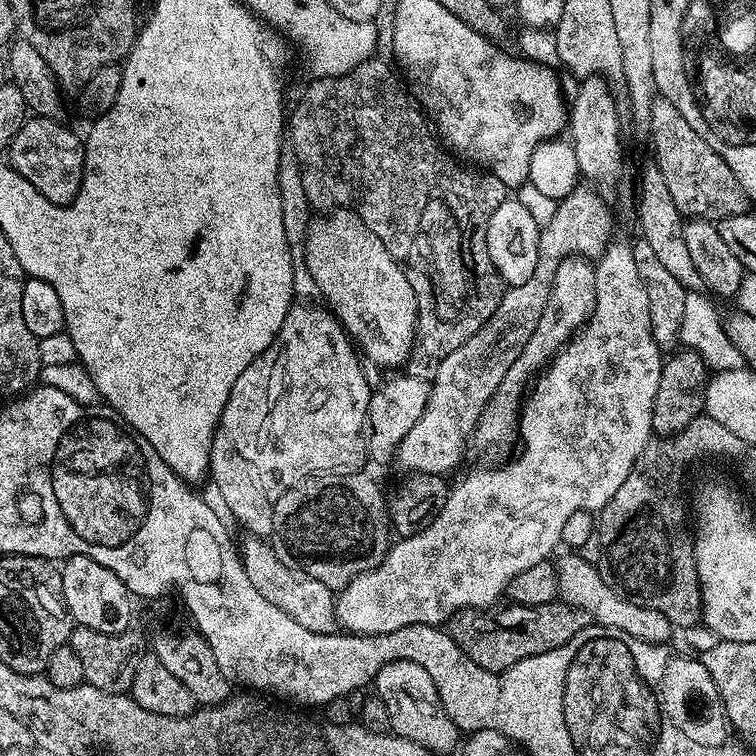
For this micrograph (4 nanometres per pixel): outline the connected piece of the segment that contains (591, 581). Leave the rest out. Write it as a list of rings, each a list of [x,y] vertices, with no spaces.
[[[584,554],[564,555],[568,556],[564,556],[561,560],[557,559],[555,561],[556,577],[558,578],[558,596],[563,603],[573,604],[575,608],[586,610],[589,617],[595,623],[603,624],[606,628],[622,630],[626,634],[630,634],[630,638],[638,638],[647,644],[667,645],[671,641],[668,639],[674,635],[674,629],[672,623],[666,618],[666,614],[658,614],[658,610],[650,610],[645,604],[621,594],[609,583],[605,573],[599,567],[596,569],[584,557]]]

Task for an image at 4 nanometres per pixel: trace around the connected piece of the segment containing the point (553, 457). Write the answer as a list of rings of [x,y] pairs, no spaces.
[[[619,238],[613,239],[595,261],[594,271],[596,273],[596,301],[594,310],[588,317],[588,323],[552,357],[546,370],[541,371],[535,377],[534,383],[523,401],[518,415],[518,440],[520,445],[524,443],[520,448],[520,456],[514,457],[509,464],[504,464],[501,468],[480,468],[477,472],[466,473],[457,484],[451,485],[442,510],[433,520],[429,520],[422,531],[407,538],[397,539],[389,547],[388,553],[384,555],[382,562],[376,568],[358,574],[339,589],[334,600],[336,622],[345,633],[365,636],[366,634],[386,634],[390,630],[398,630],[402,626],[414,626],[415,624],[440,626],[451,620],[452,615],[462,611],[463,608],[487,609],[489,606],[495,605],[492,603],[499,596],[503,597],[507,593],[508,583],[514,578],[518,578],[518,574],[522,574],[522,570],[530,570],[530,566],[549,559],[553,555],[551,552],[558,548],[562,526],[566,523],[566,518],[570,518],[570,514],[575,514],[578,510],[595,513],[604,508],[606,502],[610,502],[610,498],[614,498],[614,490],[618,490],[618,486],[622,486],[622,482],[626,482],[626,474],[630,474],[634,462],[654,436],[652,407],[654,406],[654,394],[658,394],[662,350],[654,342],[654,334],[650,326],[650,302],[646,298],[646,290],[642,278],[638,274],[638,266],[634,266],[632,244],[629,241],[619,240]]]

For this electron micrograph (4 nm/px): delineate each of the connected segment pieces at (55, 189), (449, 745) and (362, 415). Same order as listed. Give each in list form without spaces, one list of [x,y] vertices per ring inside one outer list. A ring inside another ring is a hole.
[[[38,115],[25,119],[13,135],[6,156],[11,168],[50,202],[68,204],[78,194],[84,177],[84,145],[64,122]]]
[[[409,660],[387,663],[376,675],[374,690],[386,706],[393,735],[422,746],[433,755],[446,754],[453,750],[460,738],[459,728],[454,726],[453,720],[446,714],[438,698],[437,687],[422,666]]]
[[[312,302],[293,303],[272,345],[258,358],[254,358],[254,362],[250,362],[250,366],[246,366],[246,370],[242,370],[242,374],[238,374],[238,382],[234,382],[234,386],[230,390],[230,398],[226,398],[226,406],[222,410],[220,427],[226,430],[226,434],[229,435],[230,443],[234,446],[234,450],[238,450],[238,454],[242,454],[242,458],[246,458],[246,462],[250,466],[252,473],[256,475],[256,480],[262,486],[266,498],[273,502],[284,491],[294,487],[300,480],[305,480],[307,476],[322,472],[355,472],[365,467],[365,432],[368,418],[368,403],[370,402],[374,388],[373,385],[368,385],[368,380],[364,377],[363,366],[365,367],[365,365],[358,355],[355,343],[353,343],[348,333],[341,326],[340,321],[332,315],[331,311],[327,307],[319,307],[315,308]]]

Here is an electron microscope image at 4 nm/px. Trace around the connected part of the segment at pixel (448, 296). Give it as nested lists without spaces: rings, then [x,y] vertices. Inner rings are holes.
[[[373,58],[362,61],[361,64],[354,66],[352,70],[341,76],[321,76],[313,79],[312,85],[301,94],[296,109],[293,112],[291,109],[290,123],[287,125],[286,132],[290,140],[292,136],[290,148],[295,152],[297,162],[300,163],[302,186],[305,188],[305,196],[309,205],[332,204],[333,209],[351,208],[356,211],[364,219],[366,226],[370,226],[370,230],[374,230],[374,234],[378,234],[378,238],[382,238],[386,250],[390,250],[390,254],[396,259],[397,264],[404,269],[406,278],[414,290],[414,298],[418,302],[416,344],[412,347],[412,354],[408,358],[406,372],[407,375],[428,380],[450,353],[458,350],[458,346],[462,346],[462,342],[466,342],[466,338],[470,338],[492,317],[494,310],[498,310],[500,299],[504,297],[506,285],[495,268],[494,262],[491,261],[490,251],[487,250],[487,224],[498,206],[509,199],[510,190],[505,184],[498,182],[498,178],[494,178],[491,174],[481,174],[479,171],[465,166],[455,155],[445,151],[433,125],[426,119],[419,103],[410,95],[409,89],[402,83],[401,77],[394,71],[393,65],[389,64],[379,58]]]

